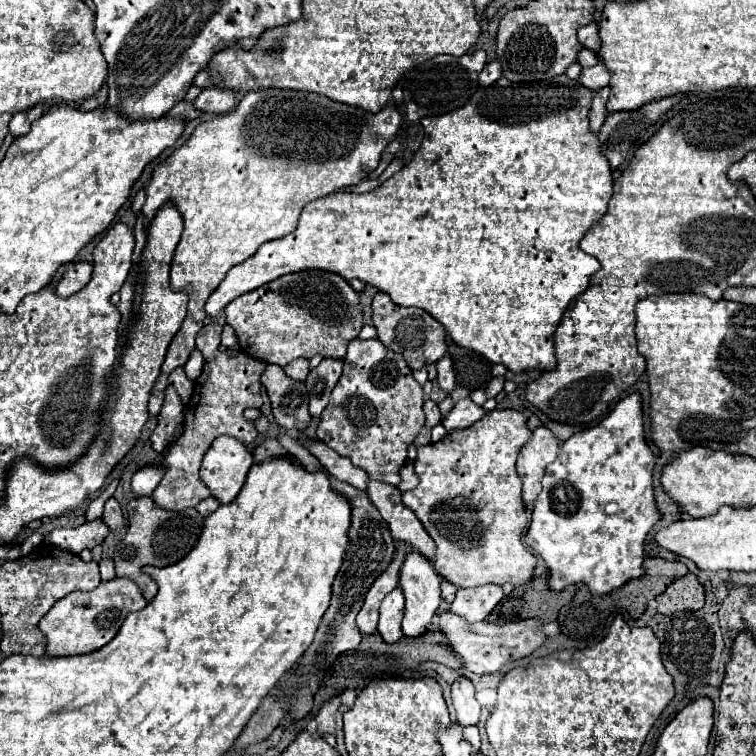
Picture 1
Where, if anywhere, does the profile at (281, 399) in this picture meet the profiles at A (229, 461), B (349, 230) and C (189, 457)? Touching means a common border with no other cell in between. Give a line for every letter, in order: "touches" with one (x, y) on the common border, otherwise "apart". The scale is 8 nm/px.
A: apart
B: apart
C: touches (262, 374)

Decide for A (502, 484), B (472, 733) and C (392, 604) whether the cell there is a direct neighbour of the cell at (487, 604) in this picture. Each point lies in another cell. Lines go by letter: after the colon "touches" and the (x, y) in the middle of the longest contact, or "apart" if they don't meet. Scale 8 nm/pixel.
A: touches (479, 585)
B: apart
C: apart

